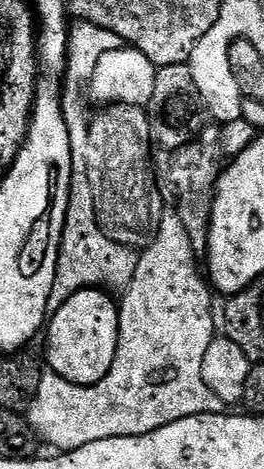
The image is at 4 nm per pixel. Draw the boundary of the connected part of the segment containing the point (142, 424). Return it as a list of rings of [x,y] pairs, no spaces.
[[[167,213],[159,220],[159,229],[142,248],[137,273],[122,292],[119,308],[119,344],[113,369],[100,383],[91,387],[73,385],[54,373],[45,373],[37,389],[37,397],[25,412],[25,418],[36,436],[60,452],[76,451],[93,441],[113,437],[137,437],[153,433],[173,421],[190,415],[222,415],[225,406],[220,397],[210,391],[202,379],[202,359],[212,339],[217,335],[217,315],[211,312],[213,291],[201,274],[195,250],[189,245],[189,233],[181,225],[181,217]]]

